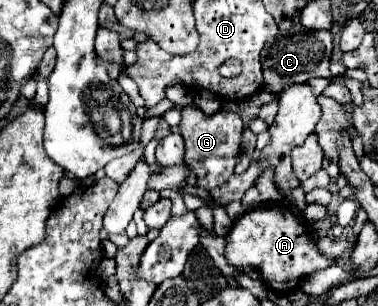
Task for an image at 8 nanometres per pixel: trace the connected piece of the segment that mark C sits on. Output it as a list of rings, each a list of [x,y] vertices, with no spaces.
[[[294,22],[290,30],[278,32],[262,48],[262,72],[264,88],[272,94],[280,94],[286,86],[304,84],[314,76],[330,76],[330,54],[332,54],[332,34],[328,30],[308,30],[300,22]]]

